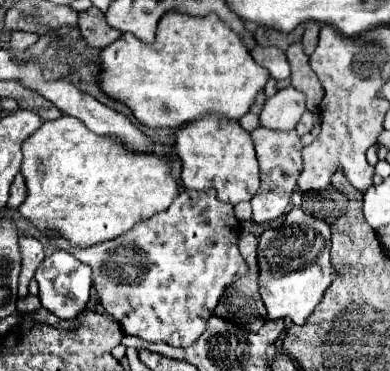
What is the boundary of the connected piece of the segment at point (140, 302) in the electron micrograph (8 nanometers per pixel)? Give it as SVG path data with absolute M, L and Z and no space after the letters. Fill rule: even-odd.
M210 188L206 192L182 190L168 210L158 212L144 222L138 222L132 230L114 240L102 242L86 250L72 248L66 240L56 238L54 234L48 236L48 240L58 248L68 250L80 262L92 268L92 282L102 306L120 322L126 334L144 338L148 342L190 346L194 338L204 332L206 320L212 316L224 288L246 274L246 262L236 244L238 236L240 222L234 216L232 206L220 202Z

